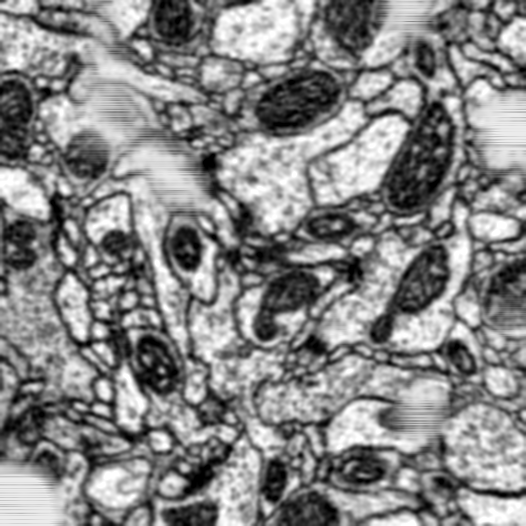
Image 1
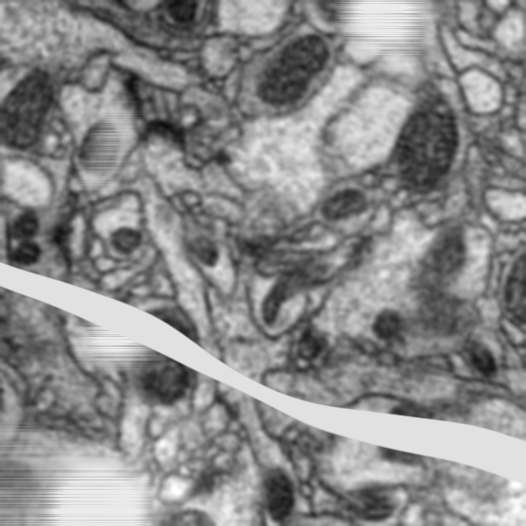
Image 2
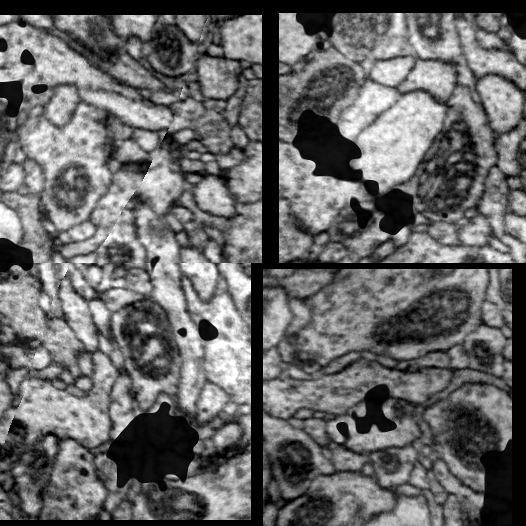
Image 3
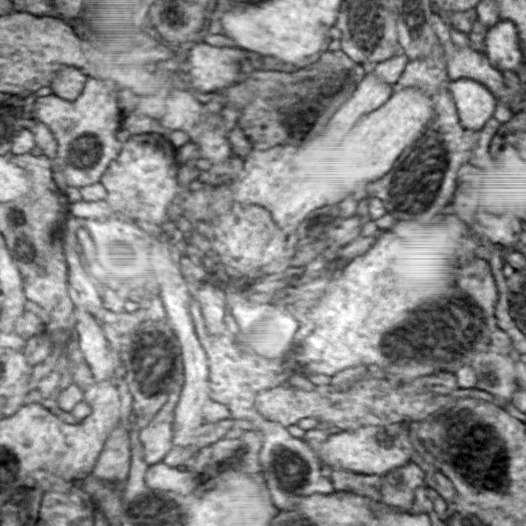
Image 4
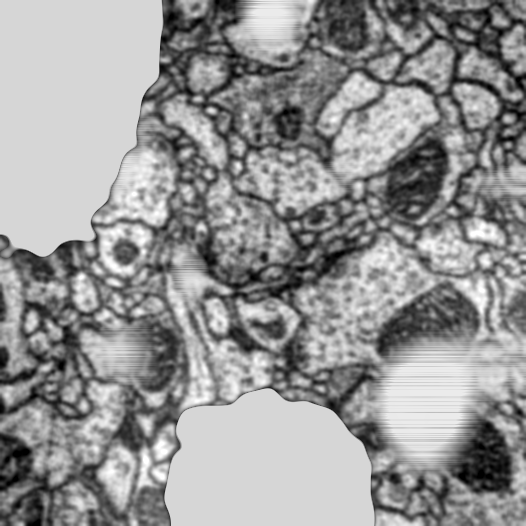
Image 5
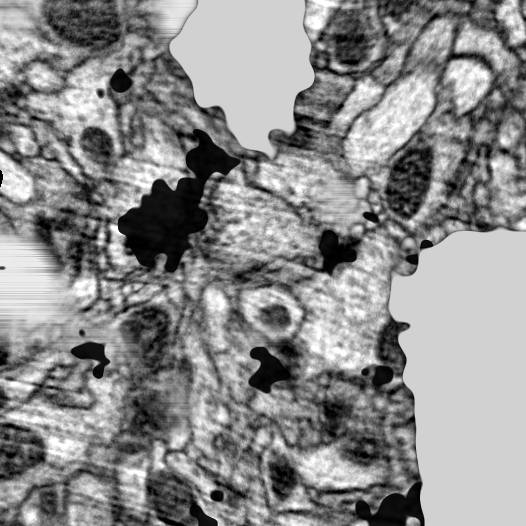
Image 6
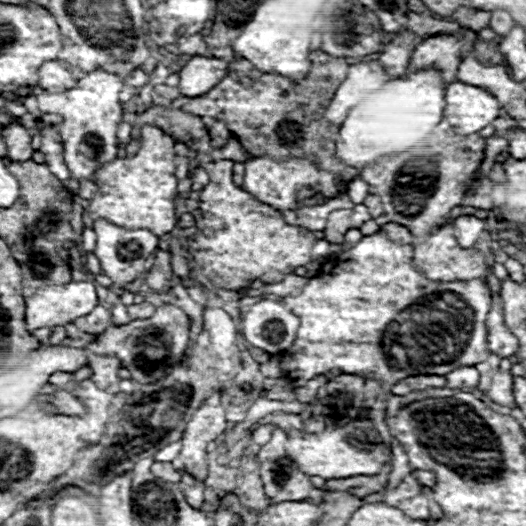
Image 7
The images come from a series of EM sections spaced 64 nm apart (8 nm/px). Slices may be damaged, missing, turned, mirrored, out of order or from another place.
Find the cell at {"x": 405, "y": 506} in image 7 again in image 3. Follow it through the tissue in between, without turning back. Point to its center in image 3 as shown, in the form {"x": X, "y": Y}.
{"x": 419, "y": 479}

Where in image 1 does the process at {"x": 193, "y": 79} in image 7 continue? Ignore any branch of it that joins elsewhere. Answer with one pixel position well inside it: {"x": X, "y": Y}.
{"x": 218, "y": 76}

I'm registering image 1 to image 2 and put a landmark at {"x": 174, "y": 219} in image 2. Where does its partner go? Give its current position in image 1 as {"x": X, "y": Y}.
{"x": 163, "y": 220}

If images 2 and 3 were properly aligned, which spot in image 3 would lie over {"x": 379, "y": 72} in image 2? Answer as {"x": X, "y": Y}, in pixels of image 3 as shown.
{"x": 405, "y": 92}

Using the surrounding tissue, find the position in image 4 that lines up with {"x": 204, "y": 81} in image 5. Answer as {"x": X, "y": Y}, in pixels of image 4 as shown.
{"x": 203, "y": 76}

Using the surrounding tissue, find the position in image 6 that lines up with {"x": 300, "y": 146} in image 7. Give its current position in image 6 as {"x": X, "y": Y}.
{"x": 311, "y": 149}

